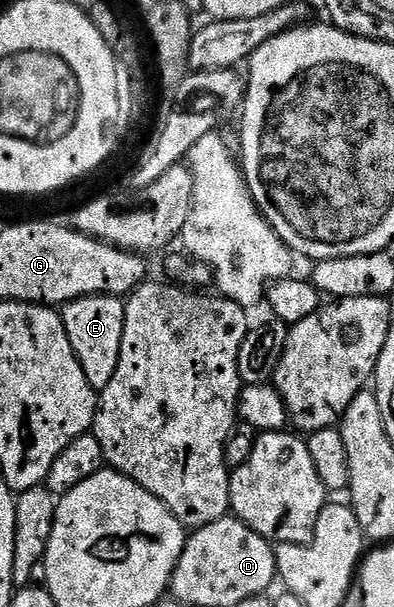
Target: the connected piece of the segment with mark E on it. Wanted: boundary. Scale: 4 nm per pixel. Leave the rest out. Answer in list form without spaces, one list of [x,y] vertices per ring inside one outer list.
[[[117,295],[80,297],[64,306],[60,315],[67,339],[71,339],[71,347],[83,367],[83,375],[87,375],[87,383],[91,383],[95,391],[105,389],[115,375],[115,367],[119,367],[119,351],[125,326],[125,301]]]

